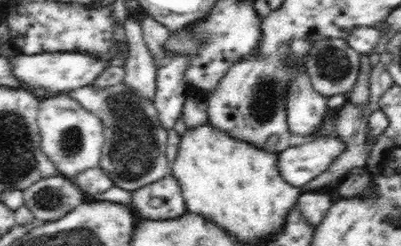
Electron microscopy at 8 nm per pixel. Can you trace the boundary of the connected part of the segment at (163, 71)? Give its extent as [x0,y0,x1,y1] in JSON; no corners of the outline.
[153,54,190,129]

